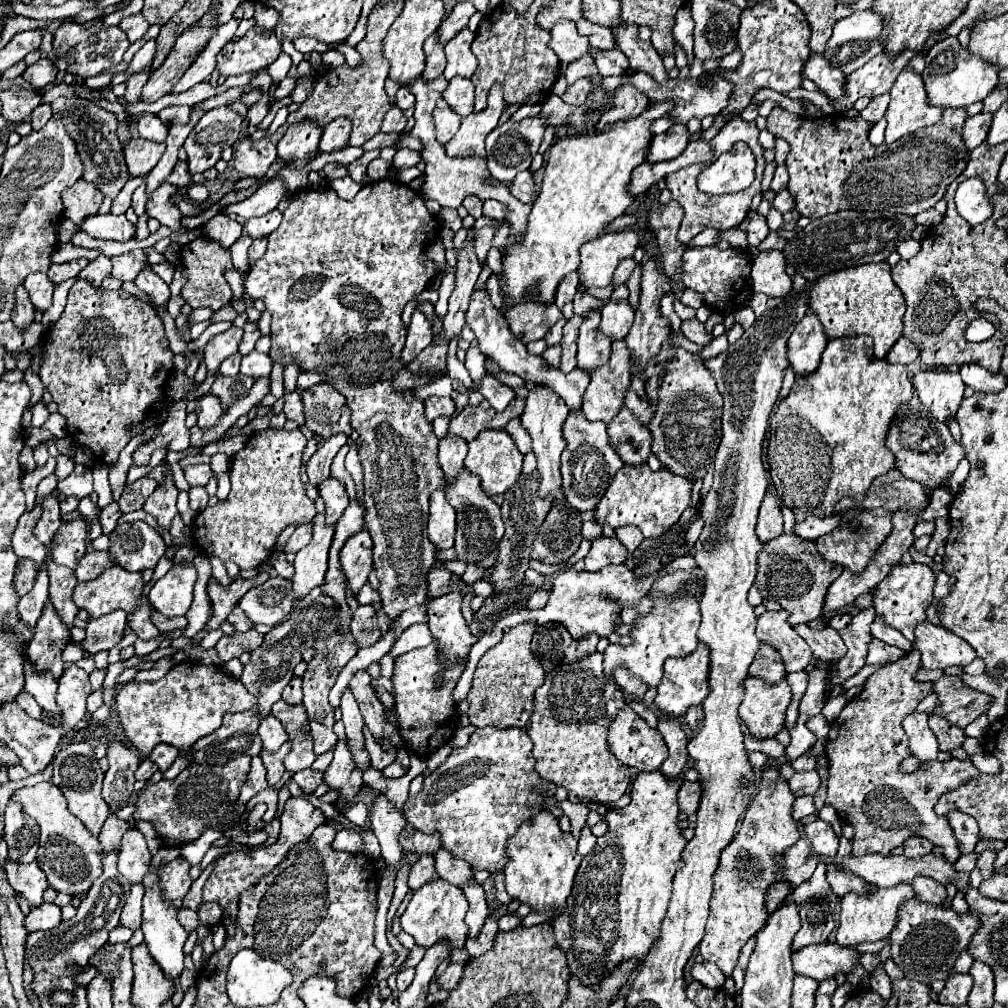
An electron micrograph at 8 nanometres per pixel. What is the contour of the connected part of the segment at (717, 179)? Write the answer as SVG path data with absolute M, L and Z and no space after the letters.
M736 143L698 175L698 189L708 195L736 193L754 181L756 155L746 143Z

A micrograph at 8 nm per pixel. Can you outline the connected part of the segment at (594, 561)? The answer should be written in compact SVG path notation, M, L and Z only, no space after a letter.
M600 537L592 543L584 563L586 563L586 569L588 571L600 571L602 567L606 565L612 565L612 563L624 563L628 551L626 547L616 539L616 537Z

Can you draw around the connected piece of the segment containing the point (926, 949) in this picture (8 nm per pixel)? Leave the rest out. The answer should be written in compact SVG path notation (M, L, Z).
M914 895L900 907L900 917L890 933L890 953L908 979L932 983L936 979L946 979L952 973L956 959L968 949L978 929L980 919L976 913L956 913L952 907L924 903Z

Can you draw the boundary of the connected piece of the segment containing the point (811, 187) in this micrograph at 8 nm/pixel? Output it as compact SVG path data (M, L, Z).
M774 107L772 113L766 117L766 129L768 129L770 133L774 133L776 137L782 137L782 139L788 141L788 145L790 145L790 153L788 153L788 159L786 159L786 169L788 169L788 175L790 175L788 191L794 195L796 211L798 211L802 217L820 219L820 217L824 217L824 215L828 215L828 213L836 213L836 211L842 211L842 209L856 209L856 211L868 211L868 209L886 211L886 209L890 209L892 213L918 215L918 213L922 213L924 209L934 207L934 205L942 199L946 187L964 171L964 167L966 167L966 163L968 163L968 151L966 151L966 147L964 147L964 143L962 143L962 139L960 139L960 129L962 129L962 125L964 125L964 119L966 119L966 109L944 109L940 123L936 123L936 125L932 125L932 127L926 127L926 129L920 129L920 131L916 131L916 133L912 133L912 135L900 137L900 139L898 139L896 143L892 143L892 145L884 145L884 143L882 143L882 145L878 145L878 147L874 147L874 145L868 143L868 129L870 129L870 123L866 123L866 121L860 119L860 117L858 117L858 119L848 119L848 117L844 117L844 115L818 117L818 119L816 119L816 117L798 117L798 115L792 115L790 111L786 111L786 109L782 109L782 107Z

